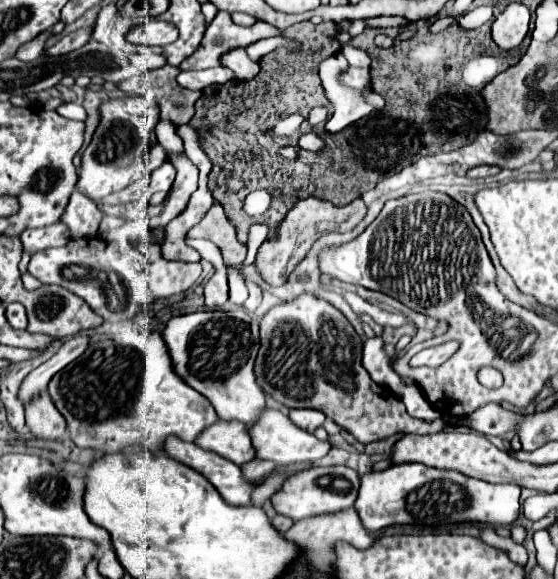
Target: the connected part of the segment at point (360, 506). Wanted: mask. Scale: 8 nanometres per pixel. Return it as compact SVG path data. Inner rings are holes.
M393 464L381 472L369 472L361 478L359 496L353 504L367 532L377 532L393 524L453 524L453 522L481 522L491 526L513 524L519 514L519 490L515 484L491 484L485 480L469 478L461 472L439 470L425 464Z

